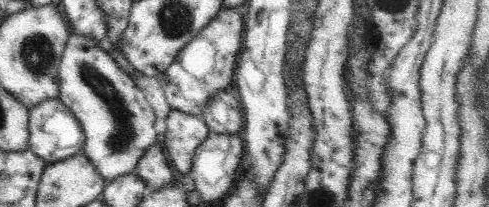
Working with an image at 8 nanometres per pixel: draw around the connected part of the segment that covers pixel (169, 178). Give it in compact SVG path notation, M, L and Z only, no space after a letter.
M161 141L149 147L145 151L145 155L141 156L141 160L137 162L135 168L136 174L145 180L145 184L149 190L155 188L163 188L167 184L174 181L171 171L170 161L165 157Z

